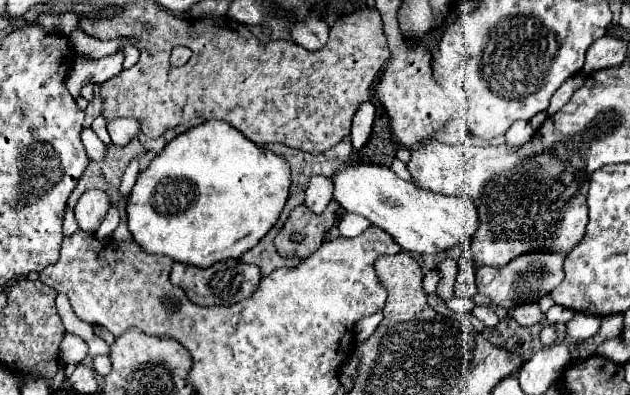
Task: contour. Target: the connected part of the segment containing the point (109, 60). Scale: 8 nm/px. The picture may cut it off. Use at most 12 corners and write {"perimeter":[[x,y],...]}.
{"perimeter":[[124,51],[102,59],[78,55],[66,89],[78,97],[82,85],[104,83],[122,71]]}

